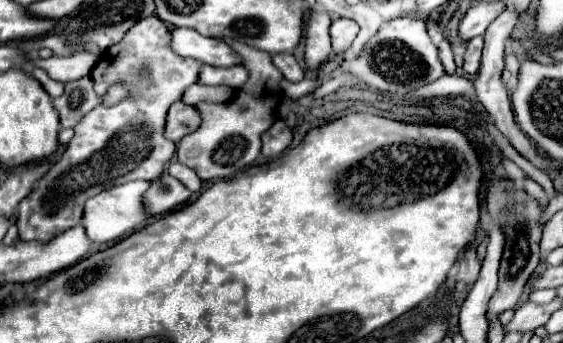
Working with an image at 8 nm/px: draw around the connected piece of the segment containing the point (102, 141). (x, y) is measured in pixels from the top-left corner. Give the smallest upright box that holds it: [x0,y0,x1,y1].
[18,16,202,240]

